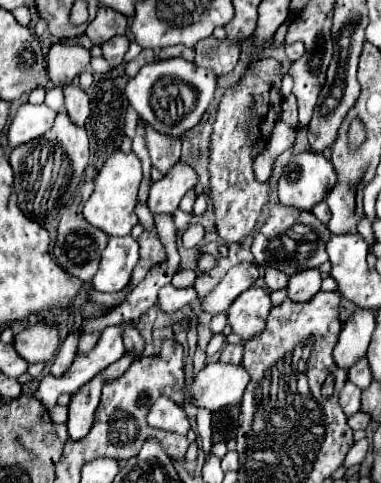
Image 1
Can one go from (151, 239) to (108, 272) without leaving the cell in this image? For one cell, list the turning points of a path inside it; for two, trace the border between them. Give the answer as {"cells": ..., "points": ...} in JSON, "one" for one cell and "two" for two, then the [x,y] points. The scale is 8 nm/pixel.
{"cells":"two","points":[[128,288],[131,275],[133,274],[133,269],[137,266],[138,260],[140,259],[140,247],[137,240]]}

